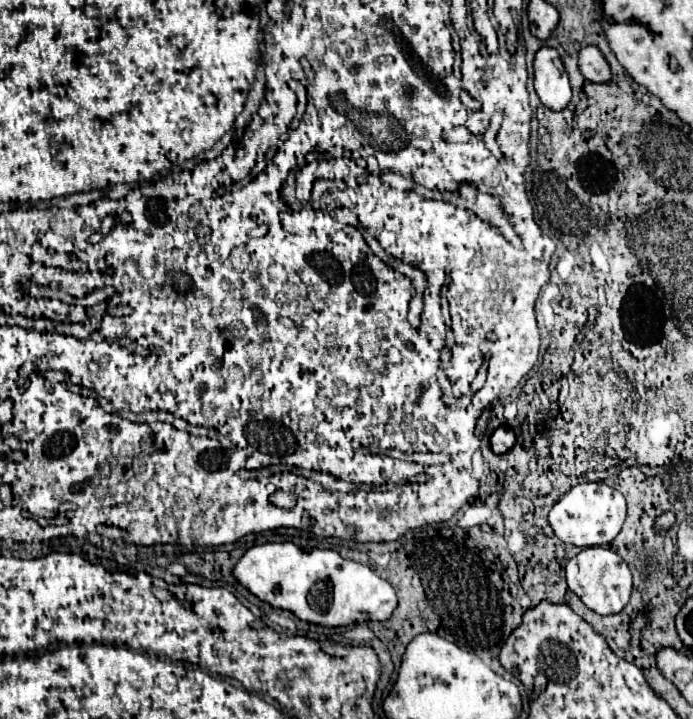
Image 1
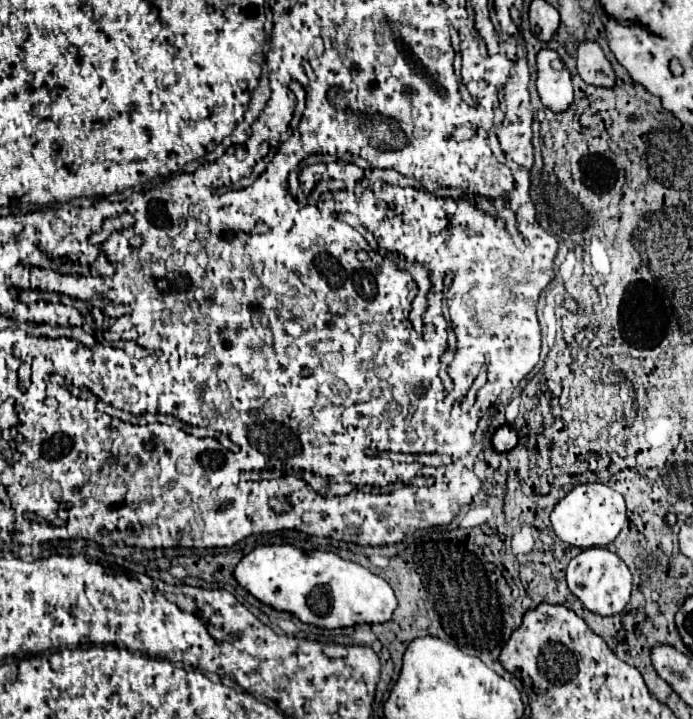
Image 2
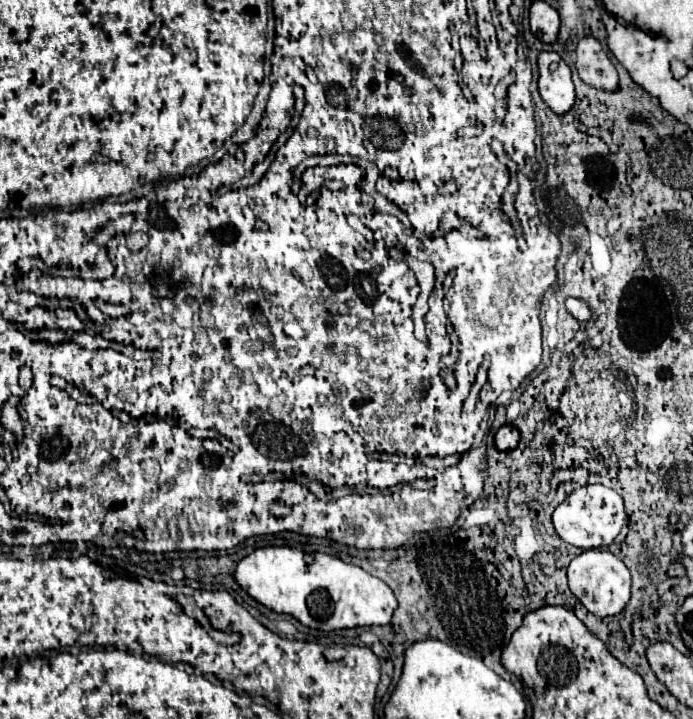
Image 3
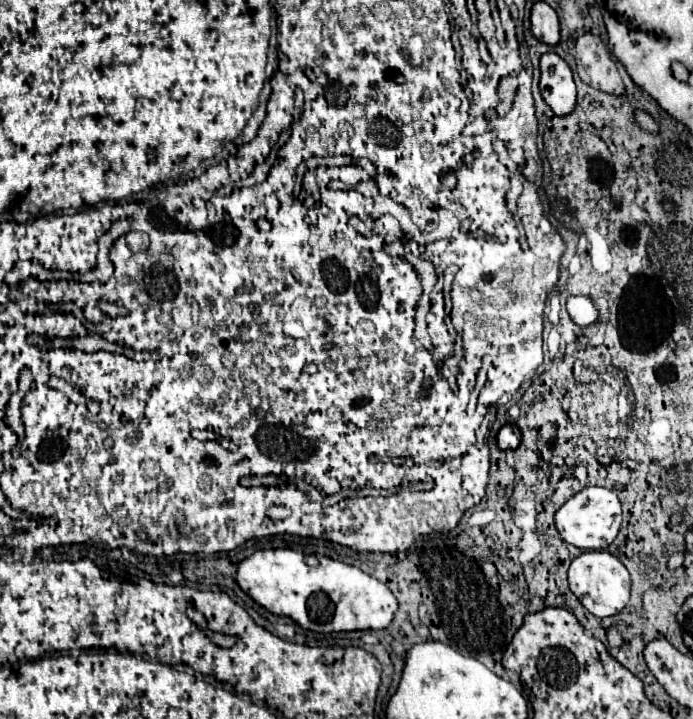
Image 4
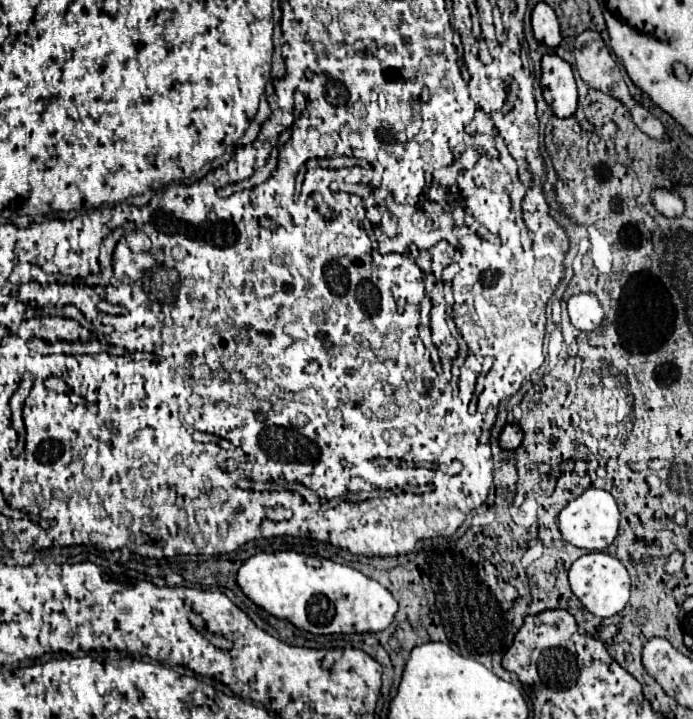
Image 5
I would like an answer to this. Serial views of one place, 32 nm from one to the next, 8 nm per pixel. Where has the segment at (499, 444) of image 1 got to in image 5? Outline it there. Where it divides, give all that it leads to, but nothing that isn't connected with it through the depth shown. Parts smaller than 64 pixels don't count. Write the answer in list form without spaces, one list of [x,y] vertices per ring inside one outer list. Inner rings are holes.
[[[506,424],[506,428],[500,434],[500,446],[506,450],[516,450],[522,444],[524,432],[518,424]]]

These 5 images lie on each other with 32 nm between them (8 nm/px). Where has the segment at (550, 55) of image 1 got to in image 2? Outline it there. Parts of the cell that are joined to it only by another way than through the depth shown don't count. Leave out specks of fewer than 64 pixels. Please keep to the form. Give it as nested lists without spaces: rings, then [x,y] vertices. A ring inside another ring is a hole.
[[[540,50],[536,66],[538,66],[536,88],[542,104],[558,114],[568,110],[574,100],[574,86],[566,64],[554,50]]]

